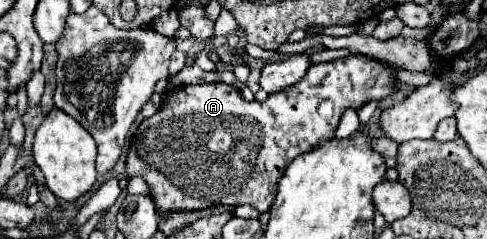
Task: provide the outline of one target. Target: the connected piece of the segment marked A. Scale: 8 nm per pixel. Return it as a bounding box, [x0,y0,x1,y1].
[127,55,395,215]

